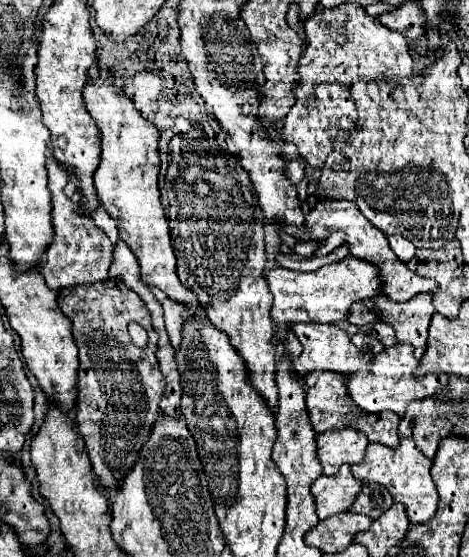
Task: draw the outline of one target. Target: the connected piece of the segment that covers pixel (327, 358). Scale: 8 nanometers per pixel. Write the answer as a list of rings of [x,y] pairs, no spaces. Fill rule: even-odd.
[[[291,323],[287,325],[293,329],[293,333],[297,333],[297,339],[303,345],[303,353],[301,357],[293,359],[295,371],[297,373],[305,373],[305,371],[313,371],[313,369],[327,369],[327,371],[337,371],[337,373],[351,374],[358,371],[362,367],[370,367],[372,364],[373,353],[371,349],[359,349],[351,343],[351,337],[345,329],[337,327],[337,325],[323,325],[323,323]]]

